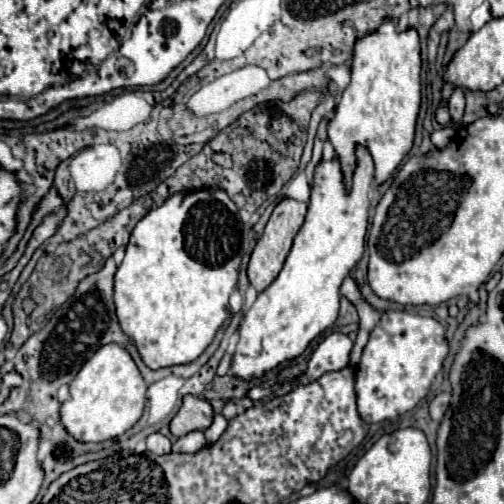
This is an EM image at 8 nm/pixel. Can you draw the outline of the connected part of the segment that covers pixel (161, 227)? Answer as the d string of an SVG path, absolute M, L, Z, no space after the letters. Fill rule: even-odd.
M202 188L202 190L194 190L194 192L186 192L182 198L168 198L162 206L152 208L132 230L130 242L126 246L126 256L122 260L122 264L116 270L114 276L114 294L113 300L116 304L116 314L118 314L118 321L122 330L128 332L134 338L134 344L144 360L144 364L152 370L158 368L166 368L166 366L174 366L174 364L188 364L192 360L196 360L206 346L214 340L218 328L224 324L224 320L230 316L230 306L228 306L228 298L236 288L238 282L238 266L240 266L240 244L242 244L242 222L240 222L240 214L236 204L228 198L228 194L220 188Z

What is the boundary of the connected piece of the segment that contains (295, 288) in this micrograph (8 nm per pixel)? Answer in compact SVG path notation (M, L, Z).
M356 146L356 168L352 174L350 190L346 190L344 186L342 166L336 156L332 160L320 160L320 164L314 168L312 194L308 202L306 220L294 238L292 250L278 278L264 292L258 294L252 308L244 314L244 320L240 324L240 342L236 346L232 360L232 374L244 380L260 378L264 372L276 368L280 362L300 356L318 334L322 334L326 328L330 328L336 322L340 284L364 254L364 236L368 226L368 190L372 186L372 180L374 180L374 162L364 146Z

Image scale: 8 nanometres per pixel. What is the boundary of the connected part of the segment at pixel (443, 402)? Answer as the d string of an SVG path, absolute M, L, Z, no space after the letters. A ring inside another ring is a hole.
M442 392L442 394L436 394L434 400L430 402L430 416L434 422L440 422L440 418L444 416L444 410L448 408L448 398L450 398L450 394Z

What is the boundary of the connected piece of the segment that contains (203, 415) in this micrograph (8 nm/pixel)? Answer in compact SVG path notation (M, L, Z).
M184 396L180 410L170 420L170 432L180 438L190 430L206 430L212 422L214 410L212 406L198 396Z

